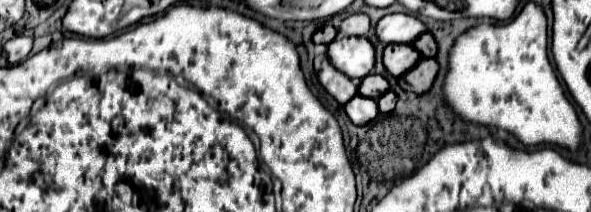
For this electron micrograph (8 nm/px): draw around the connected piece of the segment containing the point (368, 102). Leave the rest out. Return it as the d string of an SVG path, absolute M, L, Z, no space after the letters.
M355 96L351 98L347 104L345 104L345 112L349 116L349 120L357 126L363 126L367 122L371 122L379 110L377 110L377 102L371 100L371 98L365 98L365 96Z

